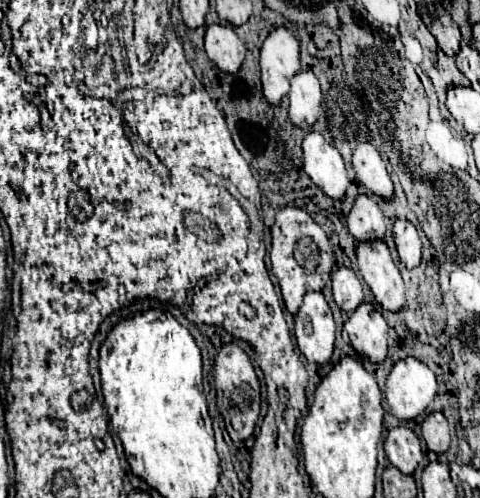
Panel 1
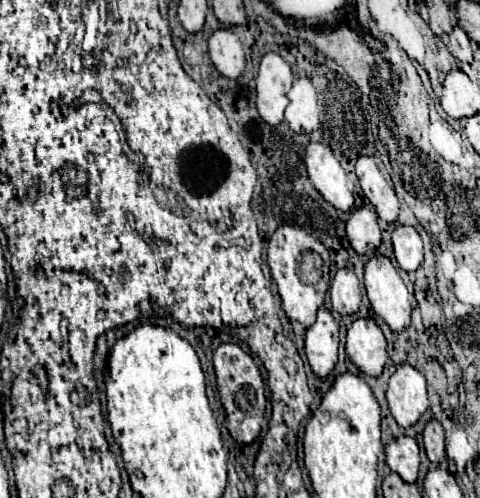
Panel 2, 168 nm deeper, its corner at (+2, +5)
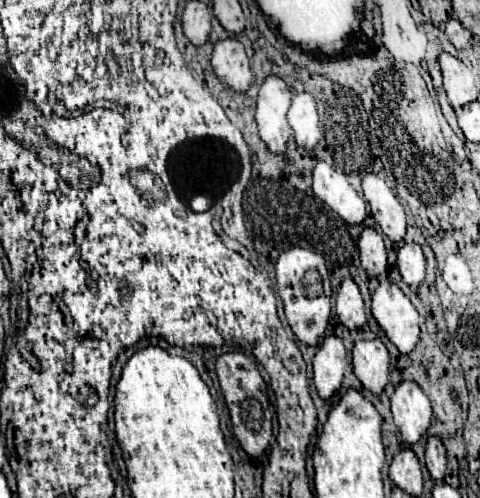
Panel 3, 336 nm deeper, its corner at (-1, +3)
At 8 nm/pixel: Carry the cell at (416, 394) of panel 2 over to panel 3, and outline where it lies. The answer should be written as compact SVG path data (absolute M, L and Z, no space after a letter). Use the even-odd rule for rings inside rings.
M402 381L396 387L390 401L392 401L394 423L404 441L410 445L418 443L432 419L432 407L428 395L422 391L418 383Z

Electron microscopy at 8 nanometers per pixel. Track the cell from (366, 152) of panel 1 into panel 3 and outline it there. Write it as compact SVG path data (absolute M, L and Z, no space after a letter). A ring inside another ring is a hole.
M376 173L364 175L362 179L364 197L370 203L372 215L378 221L384 235L392 241L402 241L406 233L406 211L398 197L388 189L384 179Z

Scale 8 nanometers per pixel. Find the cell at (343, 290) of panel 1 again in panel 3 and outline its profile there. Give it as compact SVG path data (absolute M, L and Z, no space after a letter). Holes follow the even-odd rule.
M354 279L342 281L338 297L336 297L336 315L350 331L358 331L366 323L364 301Z

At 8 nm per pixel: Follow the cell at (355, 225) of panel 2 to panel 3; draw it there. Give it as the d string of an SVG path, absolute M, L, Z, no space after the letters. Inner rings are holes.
M364 227L358 239L358 251L362 267L370 277L386 271L386 247L382 235L374 227Z

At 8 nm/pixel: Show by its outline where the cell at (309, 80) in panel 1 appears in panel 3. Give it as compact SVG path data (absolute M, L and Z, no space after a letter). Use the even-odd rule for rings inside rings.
M296 93L288 111L288 123L294 129L294 139L300 147L312 149L322 139L316 101L310 93Z

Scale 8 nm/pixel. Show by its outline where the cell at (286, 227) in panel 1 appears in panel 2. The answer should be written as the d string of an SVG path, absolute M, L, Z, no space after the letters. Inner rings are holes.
M283 225L269 241L269 267L279 287L283 311L289 321L301 323L305 329L315 323L315 313L323 307L325 293L329 289L329 253L327 249L299 227ZM311 255L311 257L309 257Z

